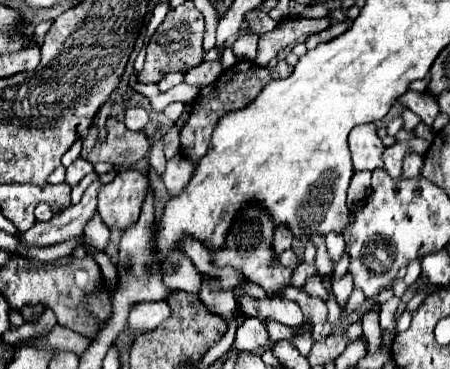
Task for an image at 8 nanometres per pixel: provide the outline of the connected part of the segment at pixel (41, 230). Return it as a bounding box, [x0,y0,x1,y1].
[22,179,100,247]

